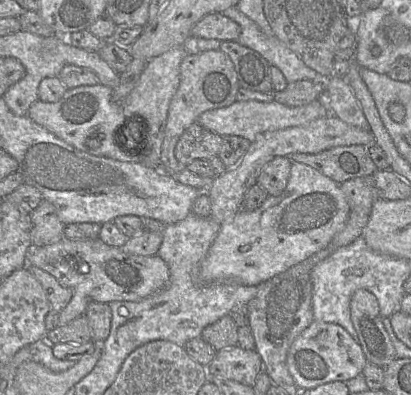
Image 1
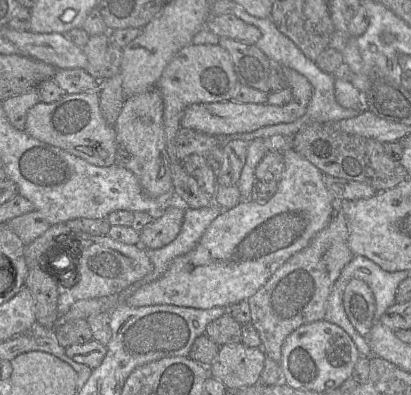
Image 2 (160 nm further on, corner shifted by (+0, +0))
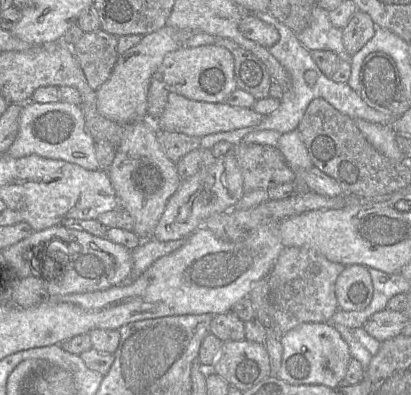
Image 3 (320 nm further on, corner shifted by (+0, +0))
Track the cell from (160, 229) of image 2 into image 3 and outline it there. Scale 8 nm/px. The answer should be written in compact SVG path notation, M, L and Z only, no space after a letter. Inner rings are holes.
M229 152L215 160L214 164L207 168L200 168L192 177L182 180L177 191L169 198L164 212L153 231L152 238L160 242L169 242L186 239L194 233L203 221L214 213L228 212L244 194L243 178L234 154Z

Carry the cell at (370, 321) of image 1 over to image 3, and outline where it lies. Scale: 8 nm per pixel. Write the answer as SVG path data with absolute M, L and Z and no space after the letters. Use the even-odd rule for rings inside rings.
M363 265L346 266L335 283L338 307L344 311L362 311L373 297L372 279Z

